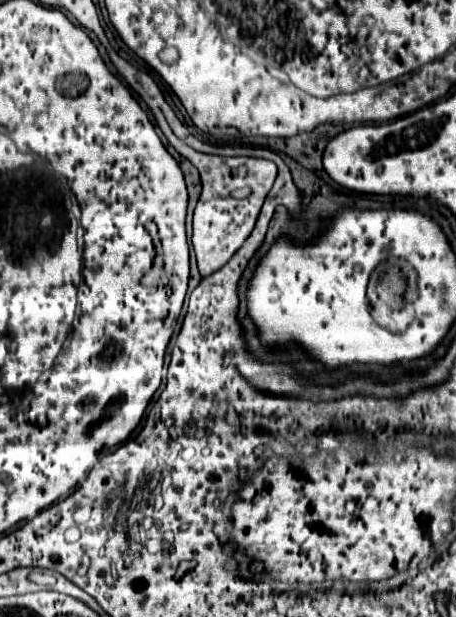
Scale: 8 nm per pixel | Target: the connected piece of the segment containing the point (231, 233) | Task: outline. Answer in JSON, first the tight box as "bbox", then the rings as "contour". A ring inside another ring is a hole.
{"bbox":[116,66,278,276],"contour":[[[116,66],[117,74],[129,86],[129,88],[147,103],[152,112],[156,126],[161,130],[163,135],[168,138],[168,142],[184,156],[188,158],[200,172],[202,178],[202,194],[198,200],[198,206],[194,210],[194,234],[192,234],[192,246],[196,250],[196,260],[198,260],[198,270],[202,276],[210,276],[212,272],[216,272],[218,268],[222,268],[232,254],[250,240],[250,232],[254,236],[266,235],[268,224],[266,226],[256,224],[256,218],[260,214],[260,208],[264,204],[266,194],[270,192],[274,180],[276,180],[276,164],[278,162],[278,154],[266,148],[250,148],[250,156],[258,156],[258,158],[246,158],[246,156],[238,156],[238,158],[228,158],[228,156],[210,156],[210,154],[202,154],[196,152],[194,148],[190,148],[188,144],[184,144],[180,138],[176,138],[172,134],[171,128],[165,116],[160,110],[160,106],[154,102],[152,92],[158,92],[159,86],[153,80],[153,77],[146,70],[139,72],[135,66]]]}

